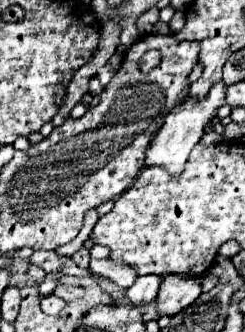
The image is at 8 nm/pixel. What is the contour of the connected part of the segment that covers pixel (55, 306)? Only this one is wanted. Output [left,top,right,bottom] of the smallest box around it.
[40,295,66,315]

